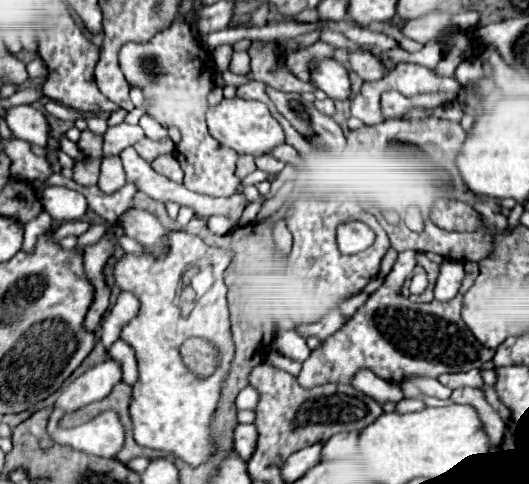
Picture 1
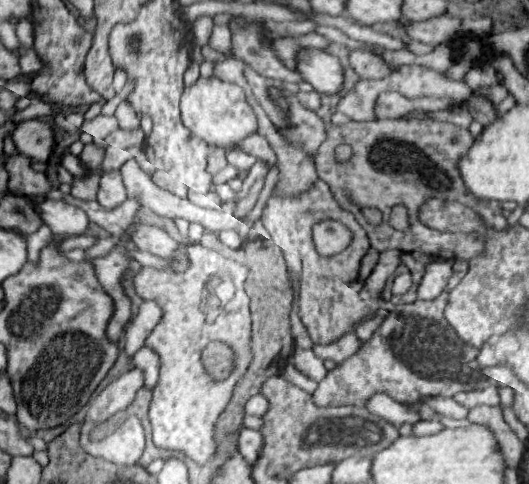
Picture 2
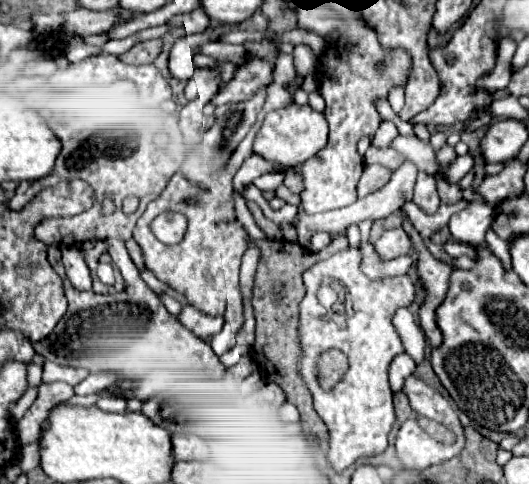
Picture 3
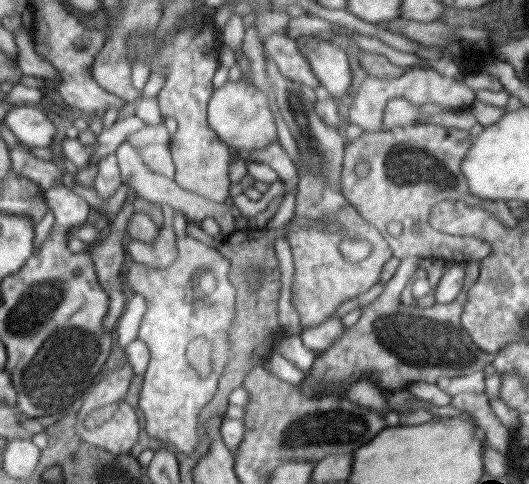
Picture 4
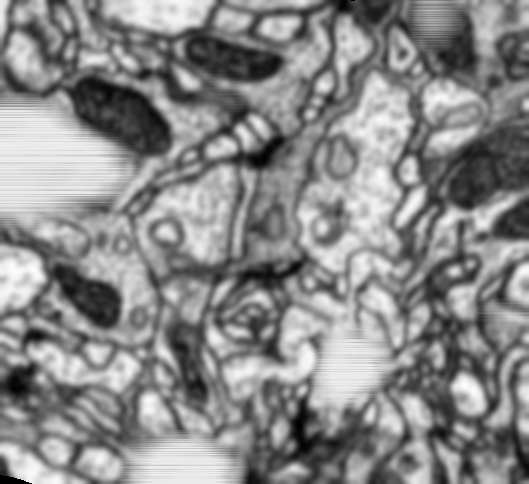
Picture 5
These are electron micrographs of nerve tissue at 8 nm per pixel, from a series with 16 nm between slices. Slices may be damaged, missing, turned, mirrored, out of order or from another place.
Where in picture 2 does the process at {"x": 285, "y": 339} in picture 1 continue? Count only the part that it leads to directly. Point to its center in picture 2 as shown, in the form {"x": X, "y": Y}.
{"x": 304, "y": 360}

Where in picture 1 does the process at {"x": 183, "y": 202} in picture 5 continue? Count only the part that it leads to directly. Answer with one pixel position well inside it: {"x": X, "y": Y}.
{"x": 318, "y": 280}

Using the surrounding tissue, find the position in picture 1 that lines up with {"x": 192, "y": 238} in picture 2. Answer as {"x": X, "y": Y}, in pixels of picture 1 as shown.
{"x": 179, "y": 224}

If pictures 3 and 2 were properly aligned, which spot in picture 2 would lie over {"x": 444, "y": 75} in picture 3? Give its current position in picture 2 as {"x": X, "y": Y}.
{"x": 81, "y": 57}

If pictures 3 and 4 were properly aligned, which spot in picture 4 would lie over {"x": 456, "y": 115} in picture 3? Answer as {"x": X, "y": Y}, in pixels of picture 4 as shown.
{"x": 76, "y": 100}

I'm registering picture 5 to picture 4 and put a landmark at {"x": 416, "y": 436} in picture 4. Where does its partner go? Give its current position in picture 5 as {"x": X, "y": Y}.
{"x": 146, "y": 20}

